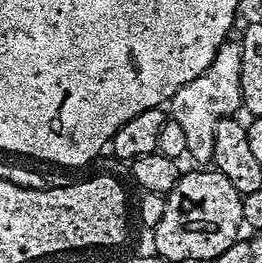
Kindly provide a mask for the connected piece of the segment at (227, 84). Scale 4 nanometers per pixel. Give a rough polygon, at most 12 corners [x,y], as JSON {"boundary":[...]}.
{"boundary":[[241,41],[168,103],[189,161],[213,159],[216,124],[243,109]]}

